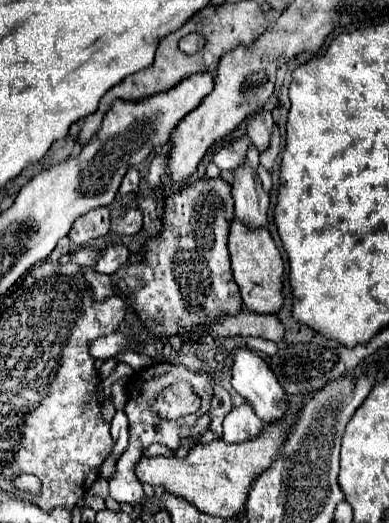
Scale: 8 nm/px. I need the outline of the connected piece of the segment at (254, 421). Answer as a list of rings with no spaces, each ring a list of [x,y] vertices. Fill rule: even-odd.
[[[249,403],[233,407],[223,421],[223,441],[225,443],[243,443],[261,433],[265,423],[255,415]]]

